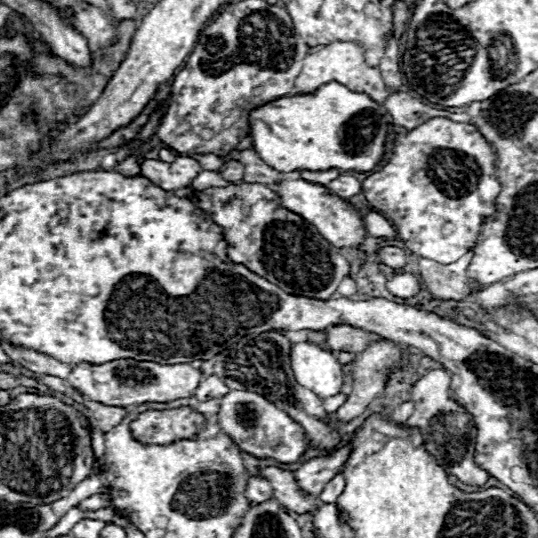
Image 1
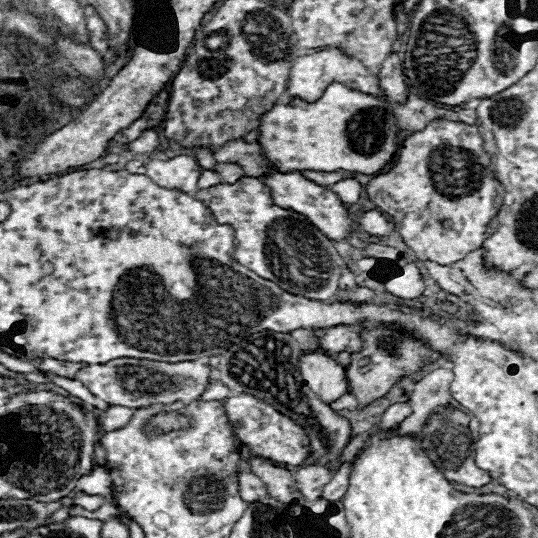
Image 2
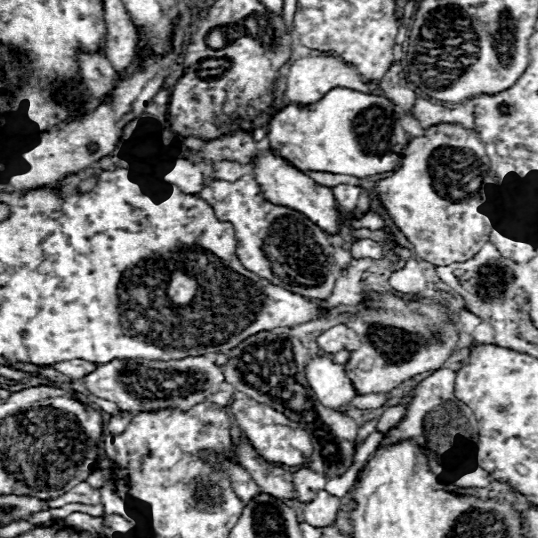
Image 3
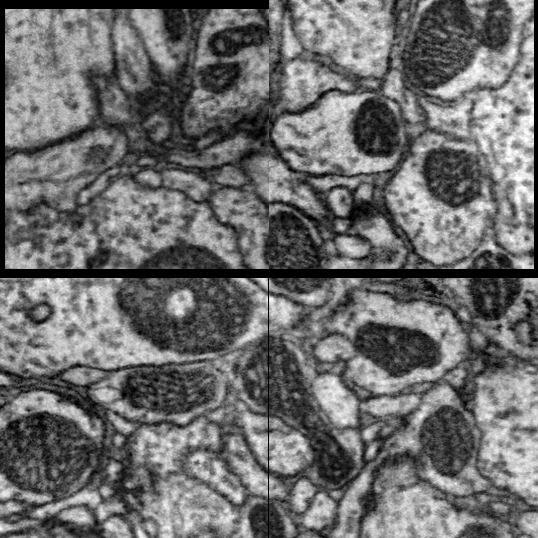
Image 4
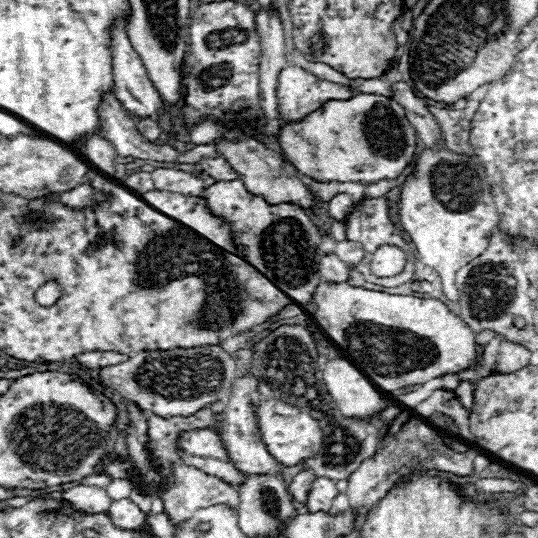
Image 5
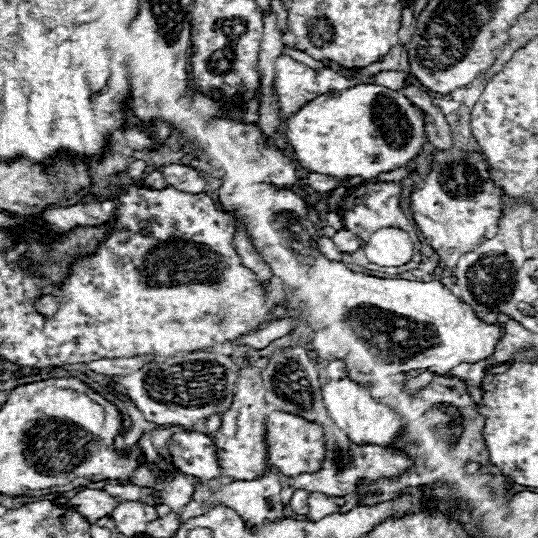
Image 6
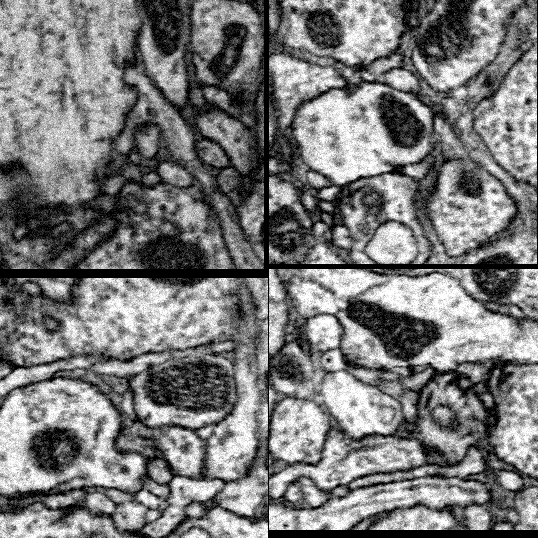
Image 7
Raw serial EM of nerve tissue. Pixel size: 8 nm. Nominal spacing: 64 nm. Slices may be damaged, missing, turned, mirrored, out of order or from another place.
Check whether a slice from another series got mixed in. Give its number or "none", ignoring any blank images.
none

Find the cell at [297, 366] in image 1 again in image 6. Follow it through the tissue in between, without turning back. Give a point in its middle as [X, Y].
[366, 422]

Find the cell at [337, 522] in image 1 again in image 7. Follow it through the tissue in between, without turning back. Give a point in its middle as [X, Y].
[313, 496]

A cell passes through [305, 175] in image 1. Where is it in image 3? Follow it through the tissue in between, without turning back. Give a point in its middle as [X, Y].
[331, 180]

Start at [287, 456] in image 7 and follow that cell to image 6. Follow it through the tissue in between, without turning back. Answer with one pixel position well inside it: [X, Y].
[295, 447]

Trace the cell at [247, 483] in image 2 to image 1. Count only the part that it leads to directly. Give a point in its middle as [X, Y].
[260, 491]

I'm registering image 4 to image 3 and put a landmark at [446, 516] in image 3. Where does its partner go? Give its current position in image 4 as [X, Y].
[446, 524]

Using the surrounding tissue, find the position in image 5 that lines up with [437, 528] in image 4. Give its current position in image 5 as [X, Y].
[444, 510]

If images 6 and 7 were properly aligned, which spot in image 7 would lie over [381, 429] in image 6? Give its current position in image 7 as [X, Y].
[376, 417]

